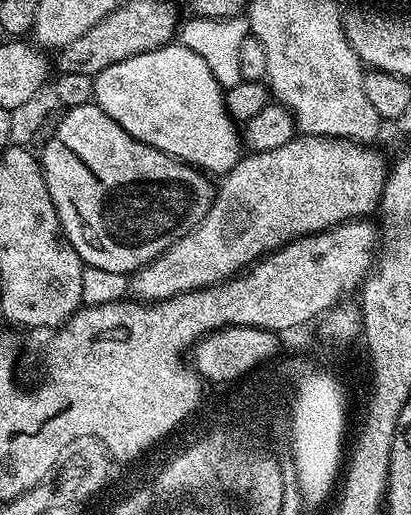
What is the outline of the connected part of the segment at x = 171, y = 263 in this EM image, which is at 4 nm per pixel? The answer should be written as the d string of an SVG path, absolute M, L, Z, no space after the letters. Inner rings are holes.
M302 135L292 141L288 141L288 145L280 145L280 149L268 149L267 151L243 154L237 165L227 175L221 176L214 192L214 200L206 216L189 233L176 240L164 253L160 253L151 263L144 265L140 270L133 272L129 276L129 294L135 300L143 303L155 303L161 299L176 297L189 291L199 291L201 287L212 287L237 276L243 269L257 263L259 259L269 255L271 251L285 247L287 243L290 243L293 239L298 239L301 235L315 235L318 231L327 231L329 227L348 223L351 219L369 216L369 211L373 207L375 210L379 206L382 198L382 186L386 184L388 174L388 159L386 163L385 157L380 152L373 151L372 148L373 146L355 143L349 139L327 139L324 135Z

